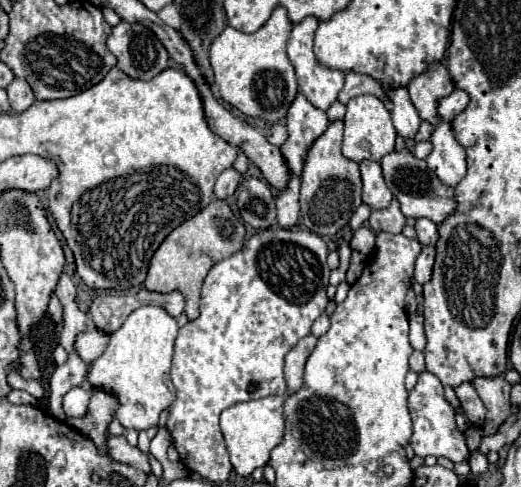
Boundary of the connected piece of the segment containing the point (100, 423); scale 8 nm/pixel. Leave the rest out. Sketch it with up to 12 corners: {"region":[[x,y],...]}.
{"region":[[92,387],[88,411],[66,423],[108,455],[108,425],[118,399]]}

